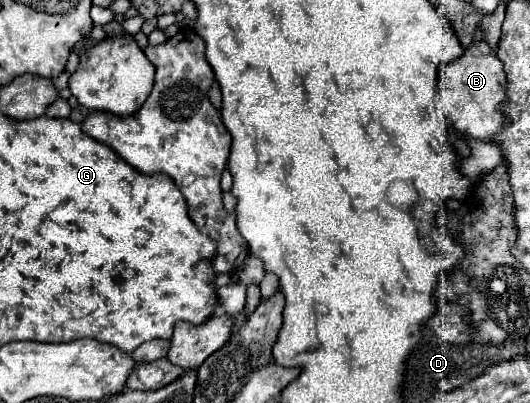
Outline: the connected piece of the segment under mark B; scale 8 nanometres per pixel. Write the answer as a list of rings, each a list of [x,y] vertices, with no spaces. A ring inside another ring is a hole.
[[[474,41],[462,57],[442,63],[440,67],[440,83],[436,91],[436,107],[438,113],[444,115],[452,127],[460,133],[466,133],[480,141],[490,141],[494,131],[500,131],[504,123],[504,115],[498,105],[504,101],[506,91],[506,75],[502,63],[496,59],[486,41]]]

